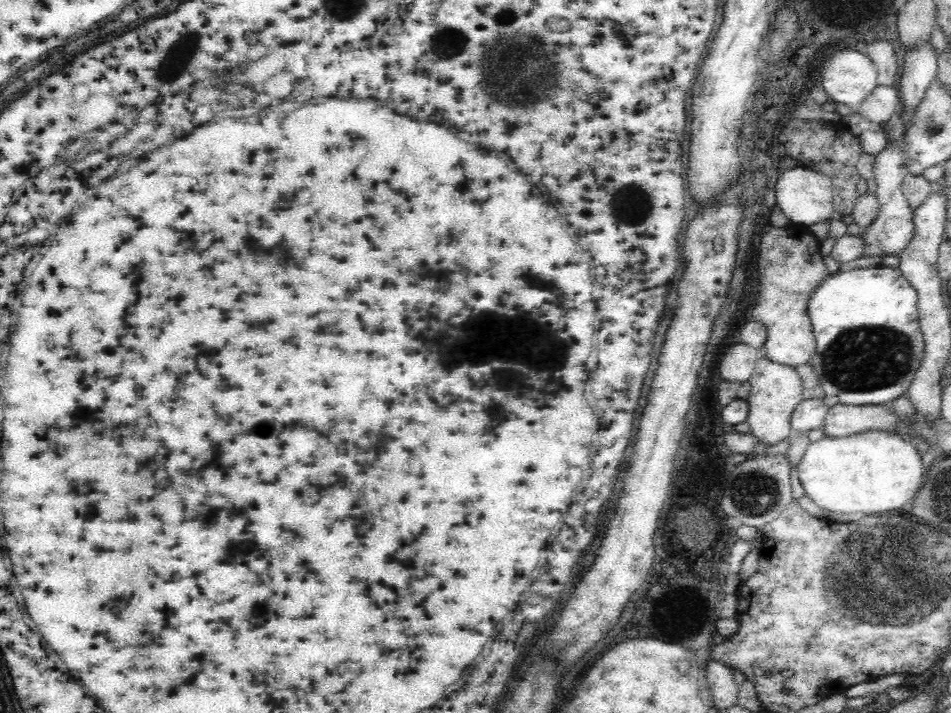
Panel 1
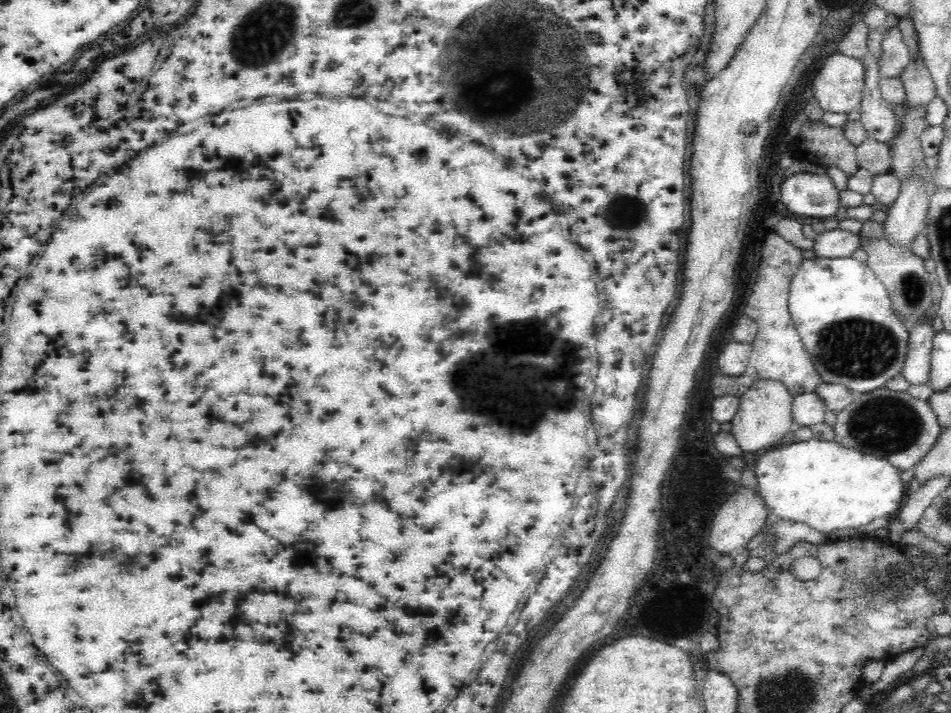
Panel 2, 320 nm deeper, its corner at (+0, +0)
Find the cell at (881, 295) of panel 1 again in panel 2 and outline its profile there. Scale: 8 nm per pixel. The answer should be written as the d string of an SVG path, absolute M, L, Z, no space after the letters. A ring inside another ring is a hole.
M815 256L804 259L789 285L788 310L804 348L813 358L813 366L824 382L843 384L852 392L861 394L884 386L884 382L888 382L902 370L909 332L904 328L900 317L890 309L887 290L869 268L867 261L858 261L851 256Z

